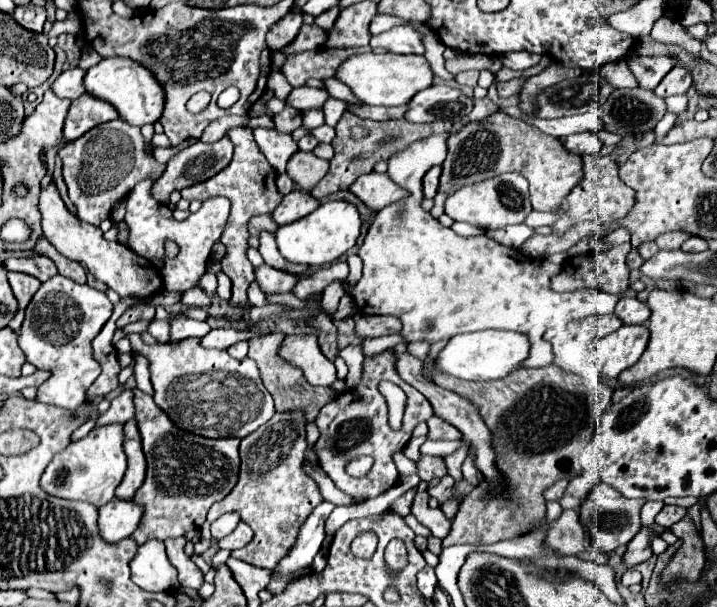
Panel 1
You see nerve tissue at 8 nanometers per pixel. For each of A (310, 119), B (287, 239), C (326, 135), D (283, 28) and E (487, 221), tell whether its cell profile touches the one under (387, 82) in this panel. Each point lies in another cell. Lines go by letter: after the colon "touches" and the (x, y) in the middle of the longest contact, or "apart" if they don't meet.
A: apart
B: apart
C: apart
D: apart
E: apart

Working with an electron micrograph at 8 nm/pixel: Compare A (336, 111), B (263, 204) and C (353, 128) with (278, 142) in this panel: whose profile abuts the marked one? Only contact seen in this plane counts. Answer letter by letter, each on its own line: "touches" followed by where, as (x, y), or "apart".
A: apart
B: touches (263, 153)
C: apart

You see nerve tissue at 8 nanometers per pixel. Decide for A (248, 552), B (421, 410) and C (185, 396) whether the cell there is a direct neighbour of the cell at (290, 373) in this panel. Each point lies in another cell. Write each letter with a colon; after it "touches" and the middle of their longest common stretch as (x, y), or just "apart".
A: touches (293, 409)
B: touches (325, 405)
C: touches (262, 381)

